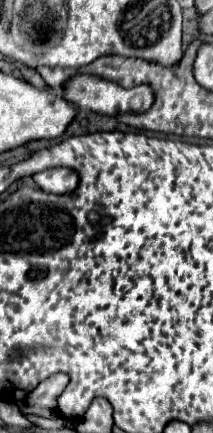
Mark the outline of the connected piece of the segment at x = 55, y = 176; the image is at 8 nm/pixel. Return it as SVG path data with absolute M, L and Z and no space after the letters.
M50 168L34 176L34 182L44 190L52 194L68 194L72 188L76 188L76 182L80 182L78 172L72 168Z

